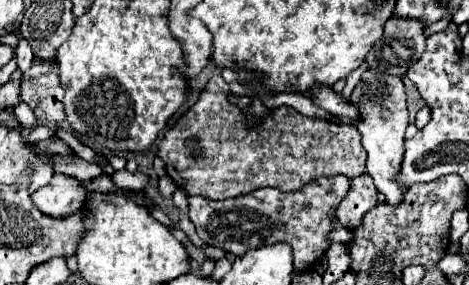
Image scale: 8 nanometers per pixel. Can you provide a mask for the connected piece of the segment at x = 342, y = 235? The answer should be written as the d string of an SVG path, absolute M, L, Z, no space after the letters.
M334 222L334 226L332 226L332 230L330 230L330 234L328 234L328 242L330 244L344 244L344 242L348 242L352 236L350 236L350 230L348 228L342 228L342 224L338 224L338 222Z

